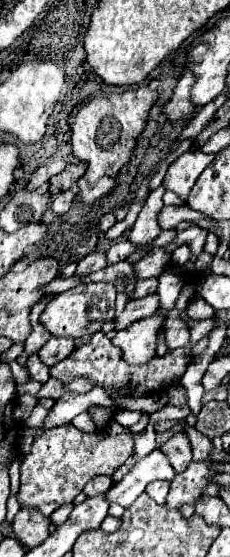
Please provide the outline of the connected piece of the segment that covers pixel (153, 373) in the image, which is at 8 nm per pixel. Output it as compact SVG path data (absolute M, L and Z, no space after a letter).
M99 331L99 333L95 333L91 337L91 341L87 345L77 347L65 361L59 361L57 365L53 365L51 367L51 377L63 381L63 385L69 385L75 377L91 379L93 387L101 387L111 397L111 401L117 401L121 397L127 397L129 391L131 391L133 397L139 397L139 395L157 395L165 387L169 387L171 383L179 381L183 377L183 373L187 371L189 363L191 363L189 345L185 345L181 349L167 351L163 357L155 355L145 365L127 365L123 361L123 357L121 357L121 351L111 343L111 339L103 331Z

